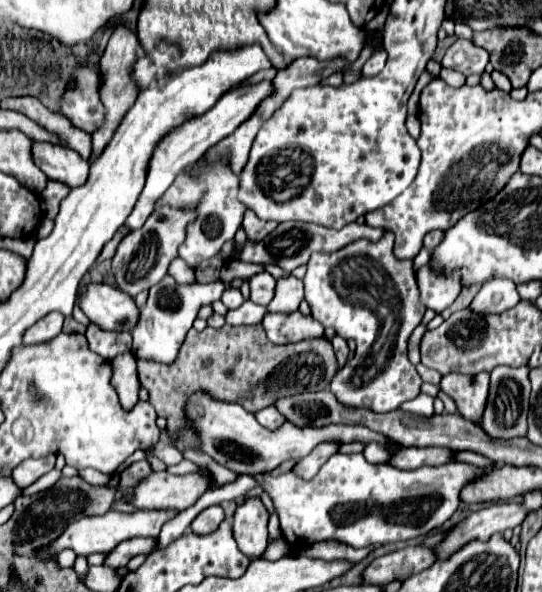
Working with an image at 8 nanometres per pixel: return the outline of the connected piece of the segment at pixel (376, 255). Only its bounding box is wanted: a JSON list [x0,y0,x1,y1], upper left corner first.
[303,230,425,412]

